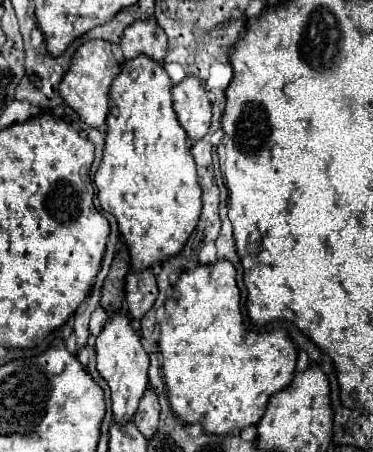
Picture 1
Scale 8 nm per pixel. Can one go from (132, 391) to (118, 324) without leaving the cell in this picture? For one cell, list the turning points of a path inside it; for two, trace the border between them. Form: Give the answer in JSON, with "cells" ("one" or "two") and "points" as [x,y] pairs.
{"cells":"one","points":[[124,357],[125,339]]}

